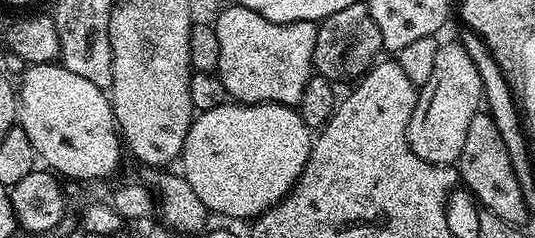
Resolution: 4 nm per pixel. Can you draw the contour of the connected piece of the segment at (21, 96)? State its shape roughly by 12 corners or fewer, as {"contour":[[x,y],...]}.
{"contour":[[56,62],[18,82],[37,159],[92,182],[120,166],[109,95]]}

